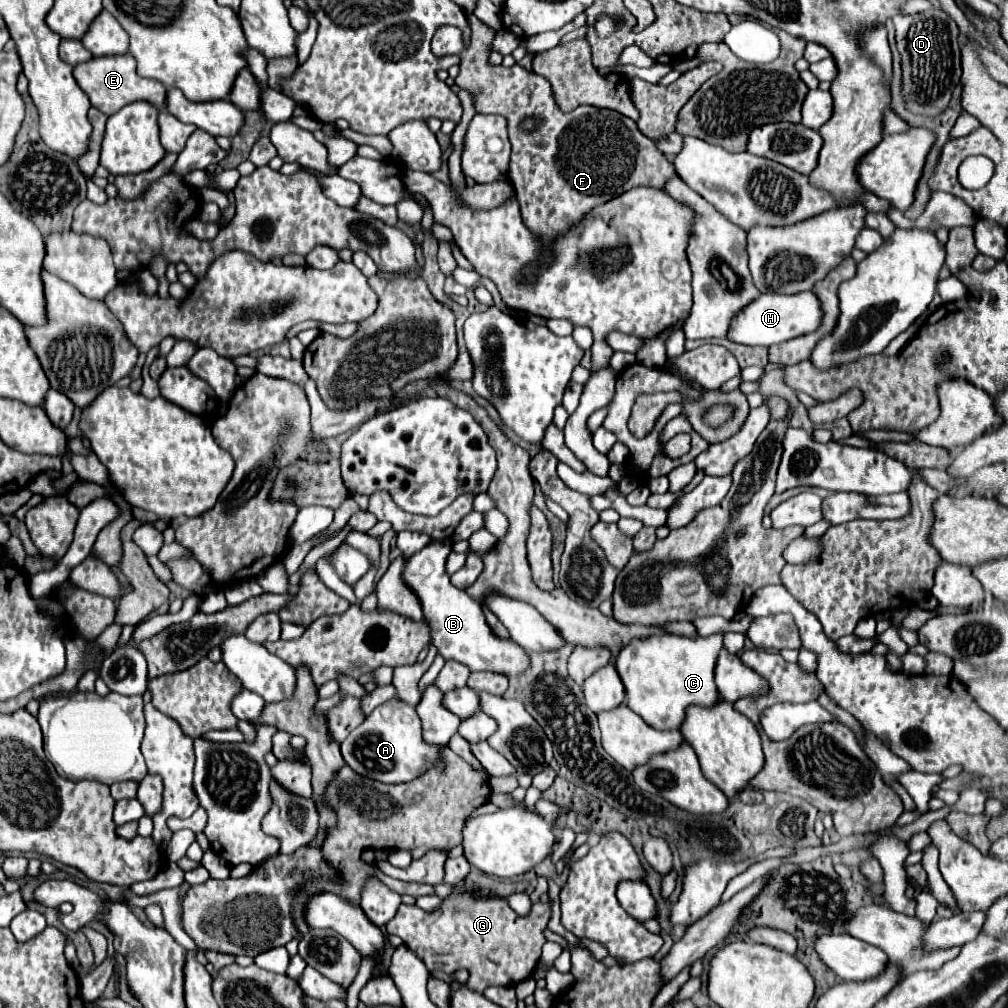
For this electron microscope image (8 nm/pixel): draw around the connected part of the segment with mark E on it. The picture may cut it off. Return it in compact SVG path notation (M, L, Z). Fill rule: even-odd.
M131 54L105 56L105 58L91 58L89 62L83 62L81 66L75 66L73 74L75 74L75 80L79 82L81 90L89 96L91 104L107 116L115 114L123 106L127 106L131 102L139 102L139 100L153 104L157 110L163 110L167 88L161 82L153 82L153 80L137 76L135 66L137 66L137 62Z

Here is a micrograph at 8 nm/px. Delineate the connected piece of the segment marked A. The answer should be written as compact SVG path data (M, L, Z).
M391 698L385 704L377 706L363 724L359 724L341 744L343 760L361 776L385 782L399 784L409 782L427 770L435 768L441 758L443 746L429 744L421 736L421 720L415 706L403 702L401 698Z

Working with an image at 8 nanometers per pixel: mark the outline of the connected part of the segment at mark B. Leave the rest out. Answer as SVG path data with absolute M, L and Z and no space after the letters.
M433 540L425 550L407 558L405 582L415 590L423 604L423 614L433 626L431 642L437 646L445 660L457 660L471 668L471 672L497 672L505 676L517 676L529 668L529 654L511 638L499 638L487 624L481 606L473 602L463 590L455 588L445 570L445 560L451 552L451 540Z

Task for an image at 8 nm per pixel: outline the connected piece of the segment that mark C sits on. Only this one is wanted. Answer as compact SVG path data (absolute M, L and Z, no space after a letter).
M723 632L711 634L707 638L685 638L667 634L633 640L617 656L617 672L625 682L625 692L629 698L627 706L657 730L679 730L681 724L685 722L689 706L717 706L721 702L721 694L715 686L715 666L721 648L723 648Z

